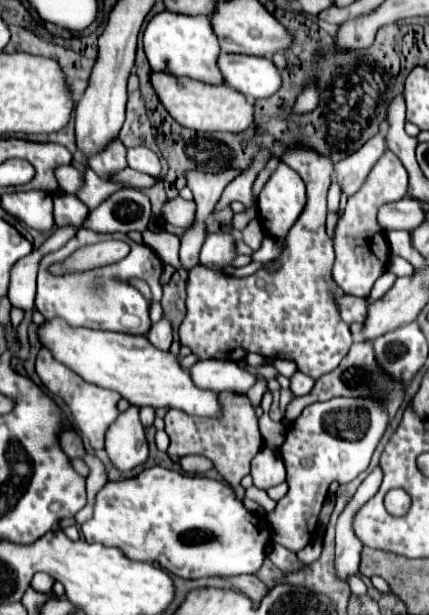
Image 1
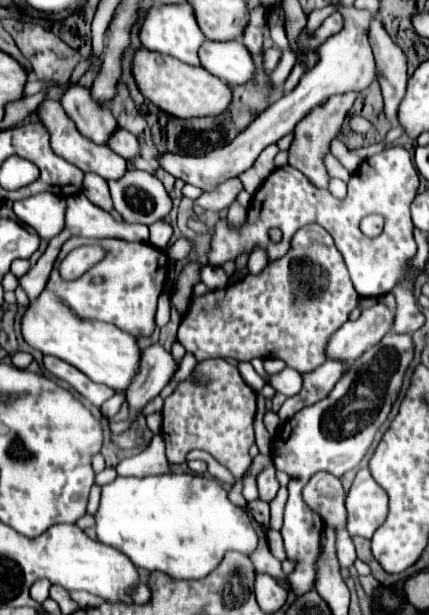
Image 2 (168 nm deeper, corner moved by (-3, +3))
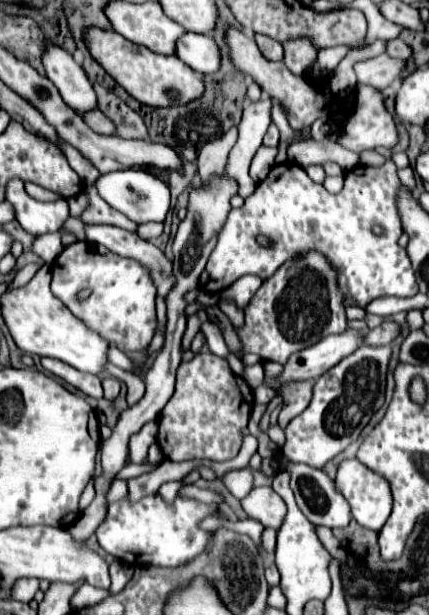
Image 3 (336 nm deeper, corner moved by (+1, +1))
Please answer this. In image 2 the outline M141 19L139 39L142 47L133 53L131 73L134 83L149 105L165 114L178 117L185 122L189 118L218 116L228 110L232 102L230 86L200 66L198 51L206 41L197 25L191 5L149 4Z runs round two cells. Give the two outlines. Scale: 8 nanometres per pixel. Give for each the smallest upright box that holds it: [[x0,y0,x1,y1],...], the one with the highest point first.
[[139,2,206,66],[131,46,232,122]]

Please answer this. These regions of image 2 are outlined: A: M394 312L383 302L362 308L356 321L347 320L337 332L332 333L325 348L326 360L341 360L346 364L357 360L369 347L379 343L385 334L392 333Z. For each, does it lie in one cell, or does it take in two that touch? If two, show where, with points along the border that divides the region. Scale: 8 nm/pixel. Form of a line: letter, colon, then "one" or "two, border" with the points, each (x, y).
A: one

